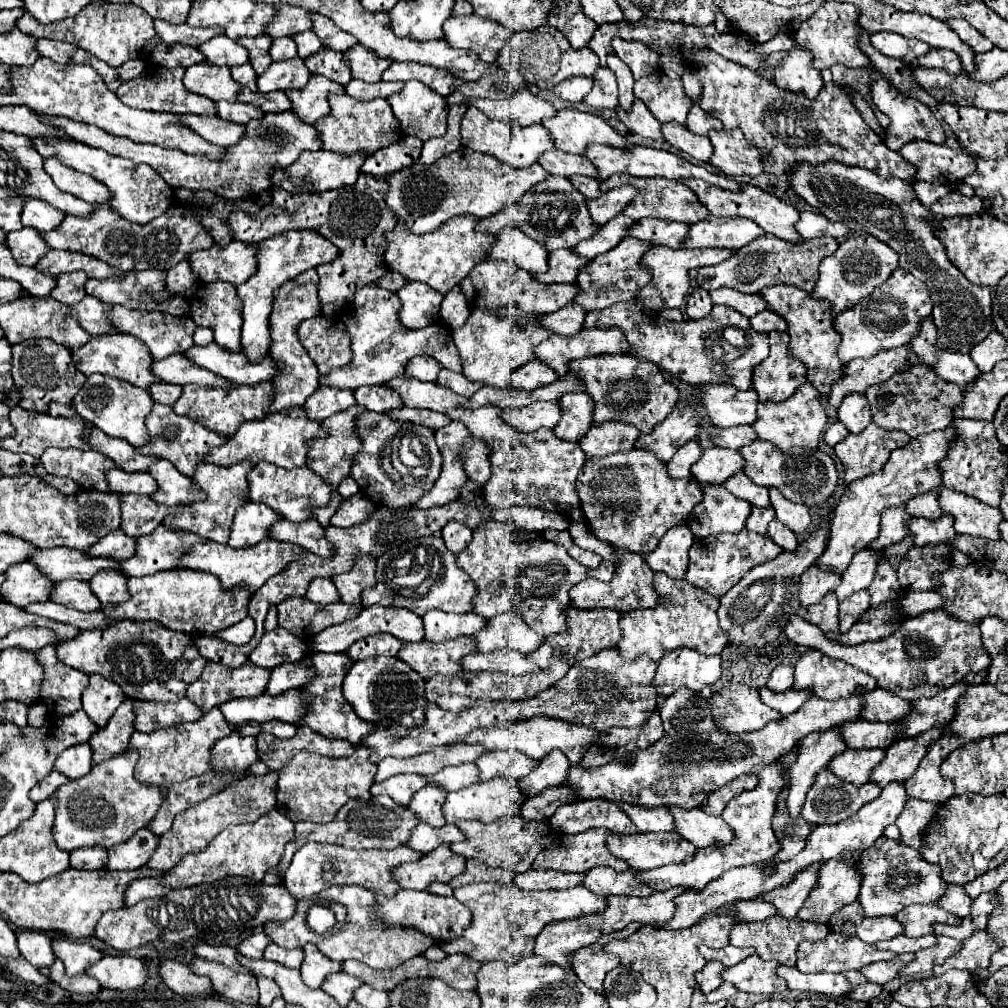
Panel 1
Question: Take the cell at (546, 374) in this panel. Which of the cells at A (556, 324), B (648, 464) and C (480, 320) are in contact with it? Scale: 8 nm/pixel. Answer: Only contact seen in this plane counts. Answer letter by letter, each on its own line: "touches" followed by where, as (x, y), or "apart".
A: apart
B: apart
C: touches (516, 368)

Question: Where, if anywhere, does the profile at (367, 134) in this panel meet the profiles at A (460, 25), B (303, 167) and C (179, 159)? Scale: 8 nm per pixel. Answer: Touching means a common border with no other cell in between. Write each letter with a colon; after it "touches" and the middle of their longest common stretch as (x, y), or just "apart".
A: apart
B: touches (344, 154)
C: touches (318, 134)

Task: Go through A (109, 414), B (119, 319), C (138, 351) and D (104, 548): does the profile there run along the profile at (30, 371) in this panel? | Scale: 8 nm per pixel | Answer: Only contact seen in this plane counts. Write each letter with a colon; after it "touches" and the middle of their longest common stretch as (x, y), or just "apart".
A: touches (78, 390)
B: apart
C: touches (75, 364)
D: apart

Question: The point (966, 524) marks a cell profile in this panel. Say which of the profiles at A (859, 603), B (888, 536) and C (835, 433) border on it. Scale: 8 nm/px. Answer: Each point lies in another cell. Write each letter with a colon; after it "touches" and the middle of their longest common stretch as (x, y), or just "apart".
A: apart
B: apart
C: apart

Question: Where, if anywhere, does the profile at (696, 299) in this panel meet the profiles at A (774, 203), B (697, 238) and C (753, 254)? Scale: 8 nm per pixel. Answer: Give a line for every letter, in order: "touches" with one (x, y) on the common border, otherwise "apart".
A: apart
B: apart
C: touches (703, 288)

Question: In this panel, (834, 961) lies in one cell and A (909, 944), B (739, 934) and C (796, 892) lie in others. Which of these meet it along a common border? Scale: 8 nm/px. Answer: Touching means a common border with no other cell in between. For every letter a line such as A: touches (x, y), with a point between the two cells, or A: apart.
A: touches (878, 948)
B: touches (807, 940)
C: apart

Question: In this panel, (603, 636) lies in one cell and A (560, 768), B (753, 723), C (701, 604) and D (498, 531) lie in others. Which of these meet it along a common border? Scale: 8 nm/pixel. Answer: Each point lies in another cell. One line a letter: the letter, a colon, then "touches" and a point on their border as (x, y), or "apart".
A: apart
B: apart
C: touches (621, 630)
D: touches (566, 624)

